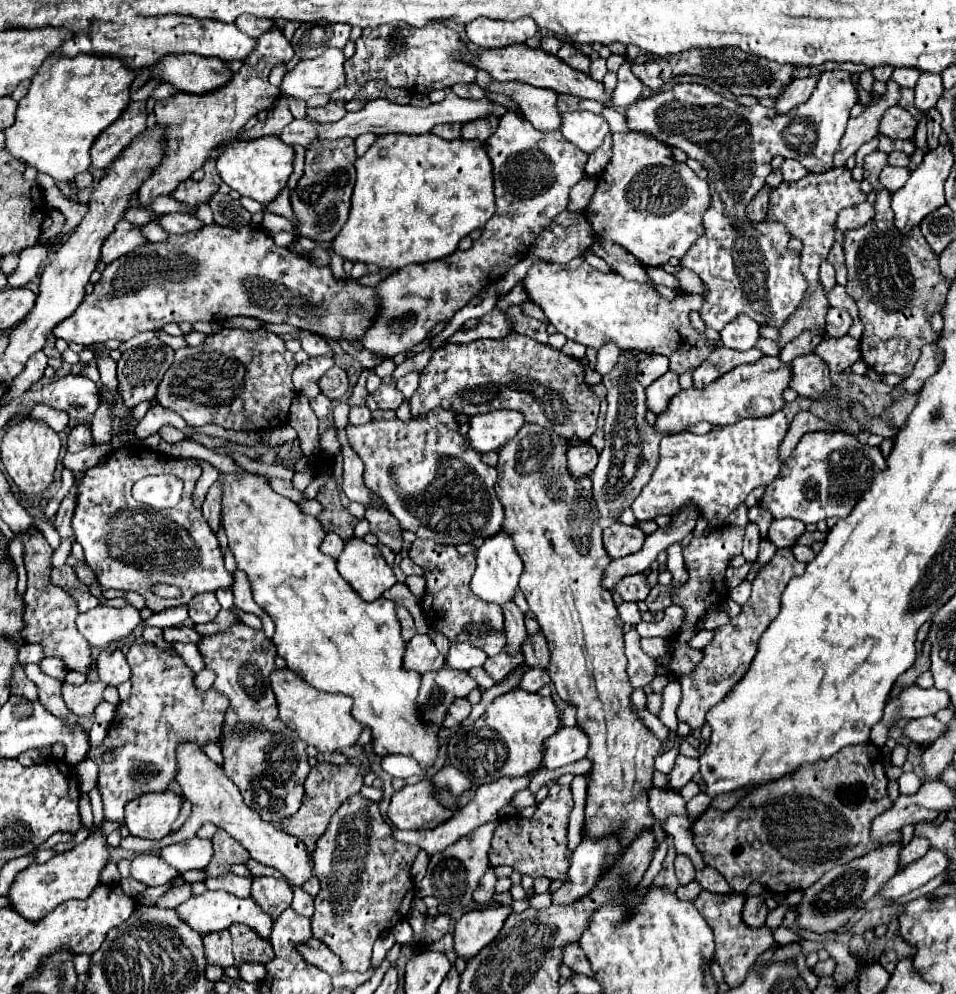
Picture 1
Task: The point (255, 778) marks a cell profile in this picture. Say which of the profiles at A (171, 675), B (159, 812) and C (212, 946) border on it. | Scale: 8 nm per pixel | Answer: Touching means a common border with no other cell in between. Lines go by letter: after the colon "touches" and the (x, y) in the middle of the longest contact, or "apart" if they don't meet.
A: touches (225, 710)
B: apart
C: apart

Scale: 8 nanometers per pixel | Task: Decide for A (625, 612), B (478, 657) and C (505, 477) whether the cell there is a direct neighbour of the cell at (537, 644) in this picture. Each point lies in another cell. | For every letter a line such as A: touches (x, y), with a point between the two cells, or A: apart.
A: apart
B: apart
C: touches (548, 648)

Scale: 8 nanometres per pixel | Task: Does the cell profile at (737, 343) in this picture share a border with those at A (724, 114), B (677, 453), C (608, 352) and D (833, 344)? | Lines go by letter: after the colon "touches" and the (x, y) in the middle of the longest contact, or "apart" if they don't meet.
A: touches (737, 315)
B: apart
C: apart
D: apart

